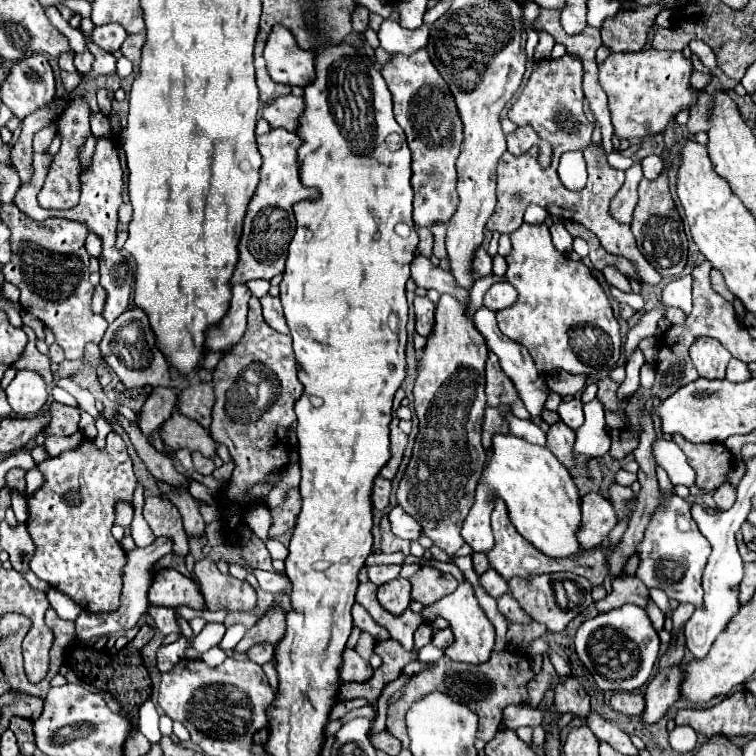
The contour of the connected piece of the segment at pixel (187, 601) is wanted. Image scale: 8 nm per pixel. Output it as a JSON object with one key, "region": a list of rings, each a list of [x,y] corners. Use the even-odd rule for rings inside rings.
{"region":[[[174,569],[160,571],[154,577],[154,585],[150,589],[150,603],[152,605],[164,605],[164,607],[178,607],[188,605],[192,609],[206,611],[204,597],[200,595],[196,583],[186,579]]]}

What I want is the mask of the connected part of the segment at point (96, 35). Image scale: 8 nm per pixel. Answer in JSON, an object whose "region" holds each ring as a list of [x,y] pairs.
{"region":[[[118,23],[94,27],[94,31],[90,33],[90,39],[94,41],[98,47],[102,47],[104,51],[108,51],[108,53],[118,51],[126,37],[128,37],[128,33],[126,33],[124,27],[118,25]]]}

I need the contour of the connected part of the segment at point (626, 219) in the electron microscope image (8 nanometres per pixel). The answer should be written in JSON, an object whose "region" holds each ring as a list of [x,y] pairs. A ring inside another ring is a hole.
{"region":[[[632,165],[626,171],[626,183],[622,185],[622,189],[614,195],[612,203],[610,203],[610,215],[618,221],[618,223],[626,223],[630,225],[632,221],[632,213],[634,207],[638,203],[638,183],[642,179],[642,169],[640,165]]]}

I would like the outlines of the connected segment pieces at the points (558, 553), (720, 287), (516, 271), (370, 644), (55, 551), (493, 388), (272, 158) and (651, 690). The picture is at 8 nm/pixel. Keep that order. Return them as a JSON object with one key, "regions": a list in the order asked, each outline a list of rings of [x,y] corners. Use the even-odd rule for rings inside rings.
{"regions":[[[[496,435],[492,439],[492,459],[488,463],[488,467],[484,469],[484,475],[480,479],[480,485],[476,489],[476,501],[464,521],[462,527],[462,537],[464,541],[472,547],[474,553],[488,553],[492,549],[492,531],[490,531],[490,513],[494,507],[494,499],[500,497],[504,499],[504,503],[508,505],[508,515],[516,527],[516,531],[520,531],[520,535],[534,545],[538,551],[542,551],[548,557],[576,557],[578,553],[582,553],[584,549],[580,547],[578,539],[576,539],[576,531],[580,529],[580,495],[578,495],[578,487],[574,485],[574,479],[570,477],[568,469],[552,455],[548,453],[546,447],[538,447],[538,445],[528,445],[528,441],[520,441],[520,437],[514,435]]],[[[712,269],[712,273],[710,273],[710,279],[712,279],[712,289],[716,291],[716,293],[720,293],[728,303],[734,303],[734,297],[732,297],[732,293],[728,293],[728,289],[724,289],[724,279],[720,277],[720,271],[716,271],[716,269]]],[[[522,223],[510,233],[510,239],[512,253],[506,257],[506,275],[518,289],[518,301],[496,313],[500,331],[526,347],[536,369],[544,375],[556,369],[582,375],[600,375],[614,369],[622,341],[612,305],[598,279],[582,261],[572,261],[556,251],[544,223]]],[[[362,633],[360,641],[358,641],[358,645],[356,645],[356,651],[358,651],[364,659],[368,659],[368,657],[372,655],[372,651],[374,651],[374,637],[368,635],[368,633]]],[[[108,433],[104,449],[96,449],[92,441],[84,439],[78,449],[46,459],[38,469],[46,481],[42,489],[28,499],[26,525],[36,545],[30,569],[50,583],[50,587],[72,597],[84,611],[116,611],[120,605],[126,553],[112,537],[110,529],[114,525],[116,501],[130,501],[137,485],[132,459],[122,437]]],[[[492,351],[486,361],[486,401],[488,405],[500,405],[500,401],[504,401],[506,405],[512,405],[512,413],[516,417],[528,419],[528,411],[524,409],[524,405],[520,405],[520,397],[516,393],[514,383],[500,369],[498,357]]],[[[272,129],[266,135],[256,137],[258,153],[262,155],[260,181],[254,197],[248,203],[244,233],[240,239],[240,259],[234,269],[232,285],[246,283],[250,279],[272,279],[284,273],[286,251],[290,239],[294,235],[294,211],[292,205],[302,199],[316,199],[318,189],[304,187],[298,177],[298,147],[302,139],[298,133],[290,133],[286,129]]],[[[682,665],[662,669],[656,673],[656,677],[650,681],[646,689],[646,711],[642,715],[644,723],[656,723],[668,707],[674,705],[674,701],[680,697],[680,685],[684,681]]]]}

